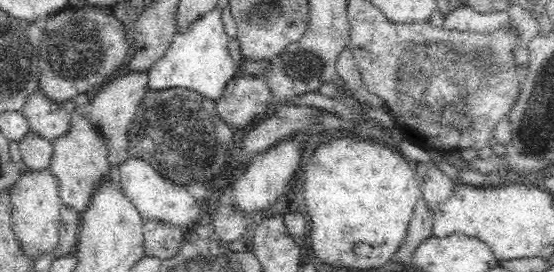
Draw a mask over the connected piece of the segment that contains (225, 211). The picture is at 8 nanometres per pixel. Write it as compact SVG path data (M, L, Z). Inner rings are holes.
M217 204L216 212L211 213L211 219L213 235L222 245L234 243L246 232L246 219L231 206Z

